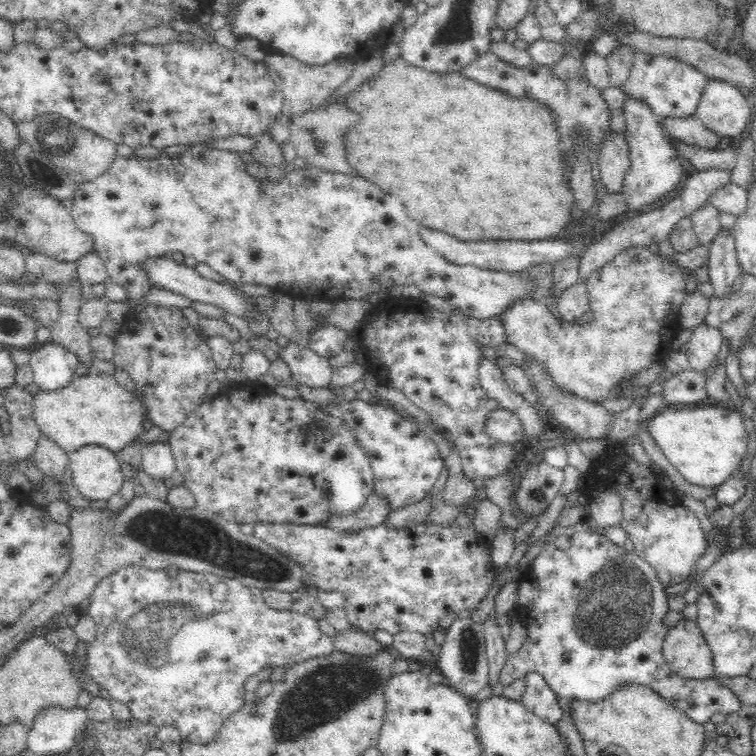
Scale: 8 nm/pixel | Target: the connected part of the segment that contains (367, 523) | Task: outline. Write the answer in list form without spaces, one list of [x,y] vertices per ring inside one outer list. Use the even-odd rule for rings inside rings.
[[[372,494],[366,499],[366,504],[354,514],[342,514],[342,516],[334,514],[317,526],[338,532],[360,531],[382,525],[388,514],[390,513],[385,498]]]

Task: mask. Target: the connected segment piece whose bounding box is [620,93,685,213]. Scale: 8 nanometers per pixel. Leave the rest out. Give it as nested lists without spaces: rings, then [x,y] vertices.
[[[626,93],[620,110],[626,123],[624,133],[630,149],[630,168],[620,192],[624,195],[631,212],[641,212],[642,206],[652,204],[654,200],[662,198],[680,181],[683,181],[685,172],[676,149],[672,147],[672,143],[659,124],[659,118],[653,114],[650,106],[643,102],[642,98]]]

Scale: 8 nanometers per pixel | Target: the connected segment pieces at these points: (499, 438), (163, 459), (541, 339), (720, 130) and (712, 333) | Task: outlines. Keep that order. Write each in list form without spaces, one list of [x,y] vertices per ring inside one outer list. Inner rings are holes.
[[[501,407],[487,414],[484,431],[496,443],[502,445],[526,442],[522,421],[512,411]]]
[[[168,442],[142,444],[140,469],[158,481],[170,482],[176,470],[175,459]]]
[[[645,246],[631,247],[620,252],[600,270],[592,272],[585,285],[589,296],[589,311],[593,312],[593,316],[583,325],[557,321],[548,310],[545,301],[535,301],[530,297],[513,300],[496,317],[505,330],[506,342],[514,344],[527,358],[538,359],[558,387],[578,397],[598,402],[601,398],[617,398],[616,385],[629,379],[639,370],[662,362],[674,349],[681,304],[688,292],[686,279],[678,265]]]
[[[708,79],[700,95],[695,116],[719,136],[748,132],[754,111],[740,89],[720,79]]]
[[[700,324],[694,327],[693,334],[683,348],[688,358],[688,368],[694,372],[705,372],[718,358],[723,340],[721,332],[713,326]]]

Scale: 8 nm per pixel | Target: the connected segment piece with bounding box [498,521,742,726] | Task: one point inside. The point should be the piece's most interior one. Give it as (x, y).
(593, 613)

